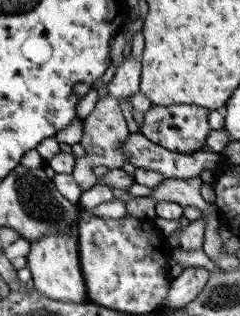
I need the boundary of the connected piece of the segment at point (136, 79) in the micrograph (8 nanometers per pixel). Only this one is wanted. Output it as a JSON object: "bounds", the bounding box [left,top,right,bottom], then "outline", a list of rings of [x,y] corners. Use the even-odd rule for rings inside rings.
{"bounds":[108,55,141,100],"outline":[[[130,55],[119,65],[120,67],[116,69],[116,74],[108,82],[108,92],[118,100],[122,98],[129,100],[132,93],[140,92],[141,62]]]}

